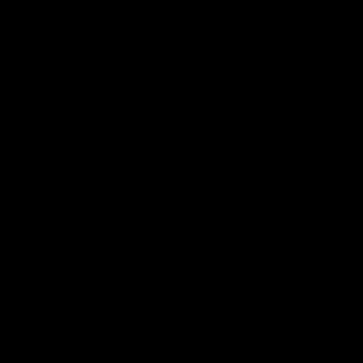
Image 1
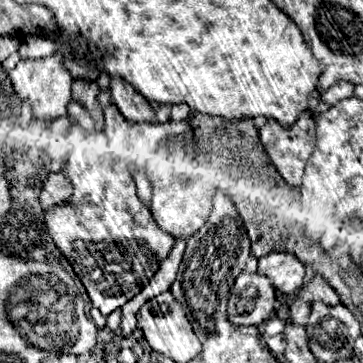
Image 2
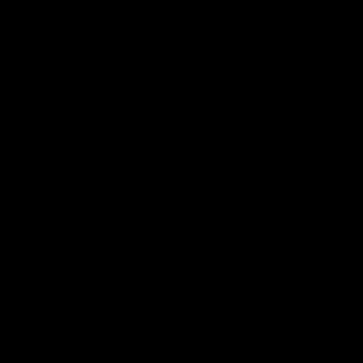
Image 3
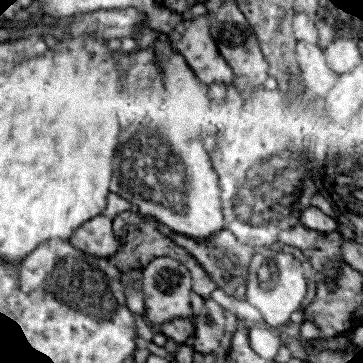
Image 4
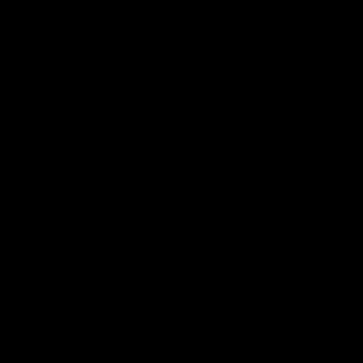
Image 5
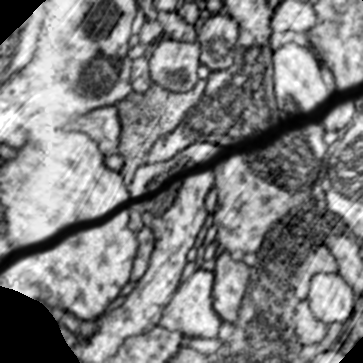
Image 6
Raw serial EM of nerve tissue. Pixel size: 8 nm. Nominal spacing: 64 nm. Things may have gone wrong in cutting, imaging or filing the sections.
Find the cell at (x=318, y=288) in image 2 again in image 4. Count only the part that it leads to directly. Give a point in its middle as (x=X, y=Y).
(x=178, y=331)

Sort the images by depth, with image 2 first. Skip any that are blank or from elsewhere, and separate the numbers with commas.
2, 6, 4

